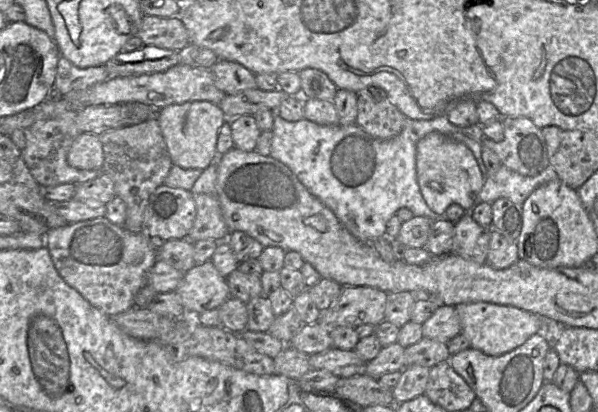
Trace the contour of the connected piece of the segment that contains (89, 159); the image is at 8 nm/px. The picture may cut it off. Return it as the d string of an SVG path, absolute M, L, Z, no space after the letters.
M92 133L79 134L67 154L68 164L80 170L102 170L103 161L100 137Z

